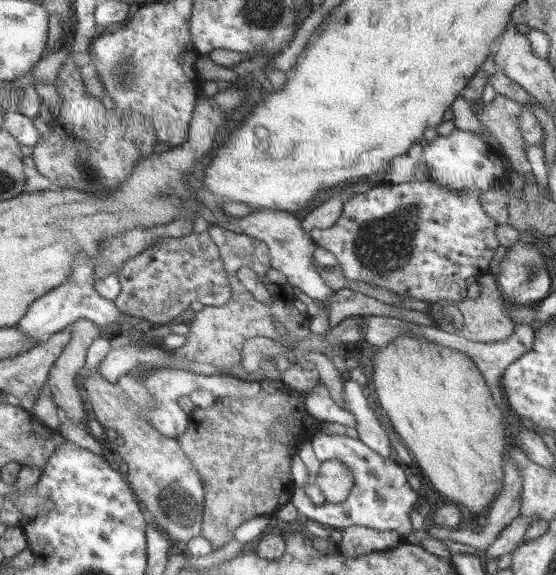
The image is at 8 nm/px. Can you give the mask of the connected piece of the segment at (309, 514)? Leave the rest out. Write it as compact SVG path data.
M318 430L310 441L316 458L322 463L328 460L340 460L352 472L354 485L352 485L352 489L350 489L344 502L326 501L321 505L314 504L306 496L304 487L295 487L290 501L296 507L299 516L306 516L306 518L319 522L330 529L344 530L358 526L379 532L395 531L400 534L404 541L413 540L410 512L414 510L418 493L408 486L406 468L398 466L394 458L384 457L370 449L360 439L346 435L328 435Z

